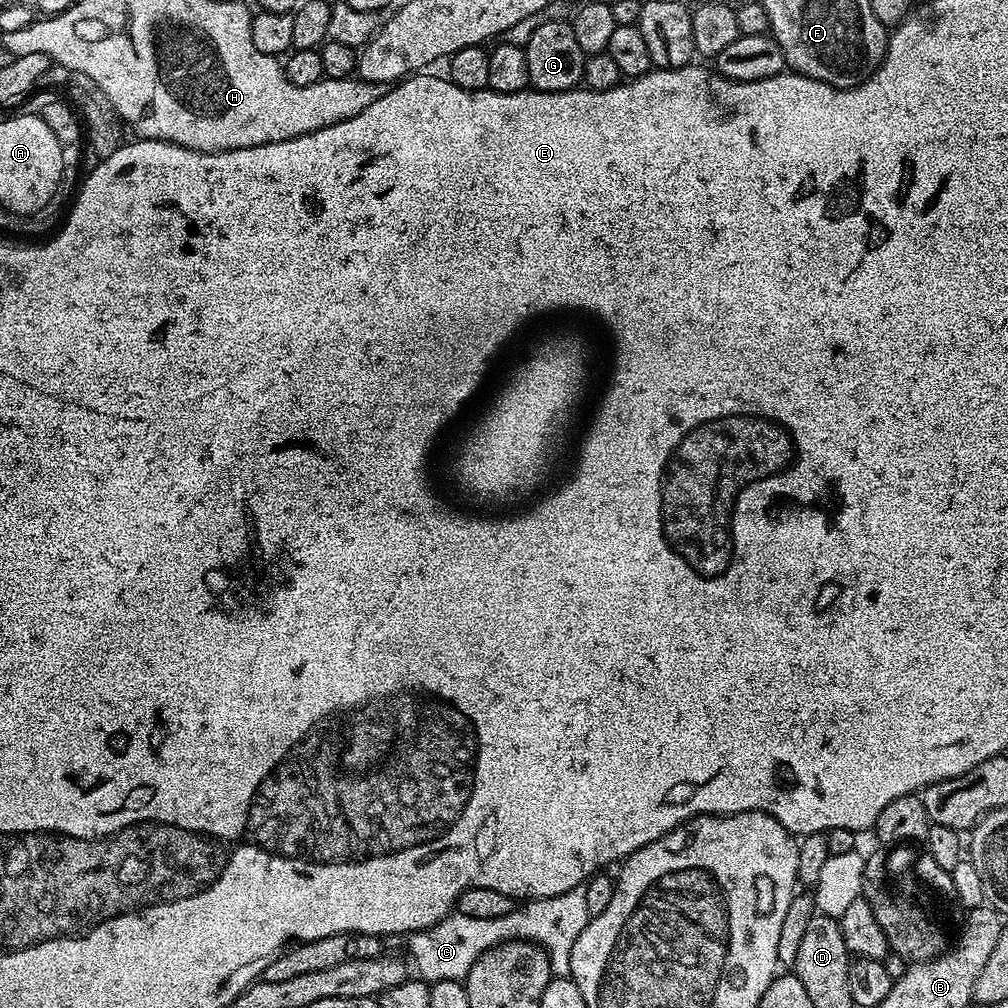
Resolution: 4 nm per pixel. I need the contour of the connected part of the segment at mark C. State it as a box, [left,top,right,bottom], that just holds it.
[407,885,590,985]

